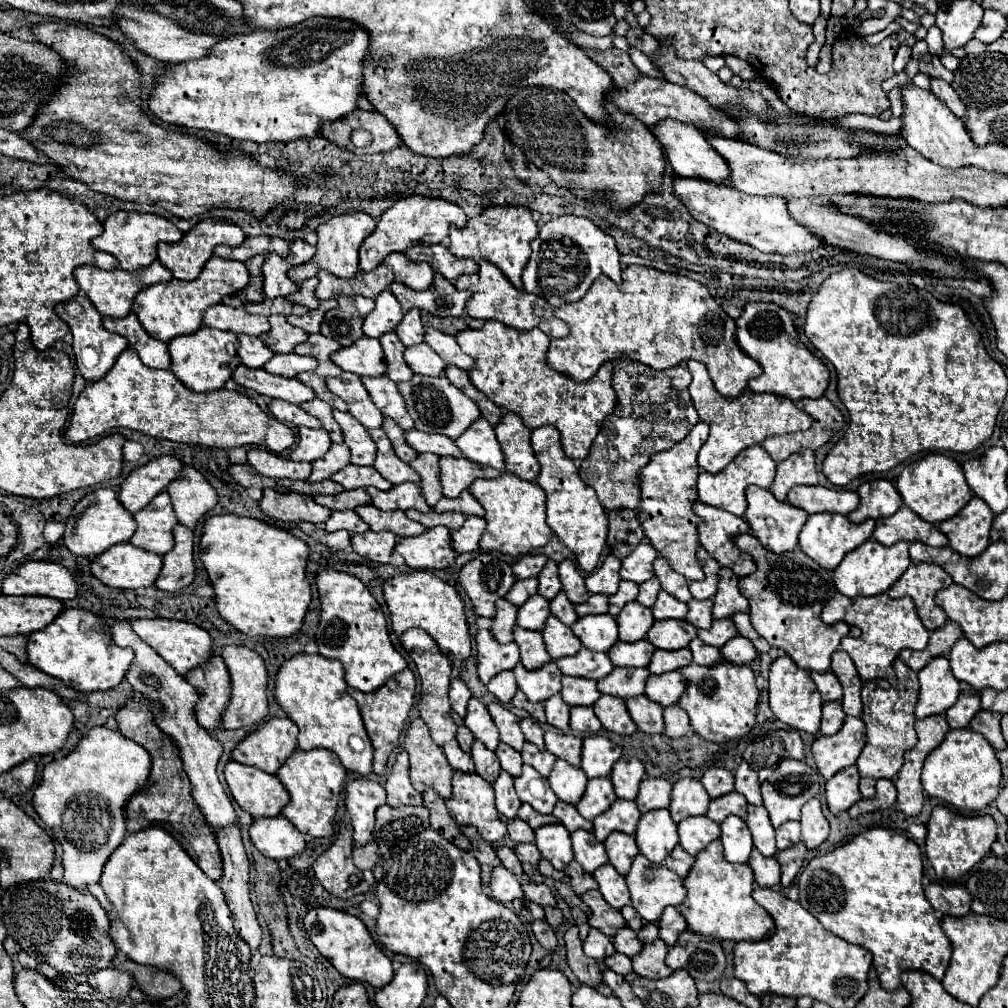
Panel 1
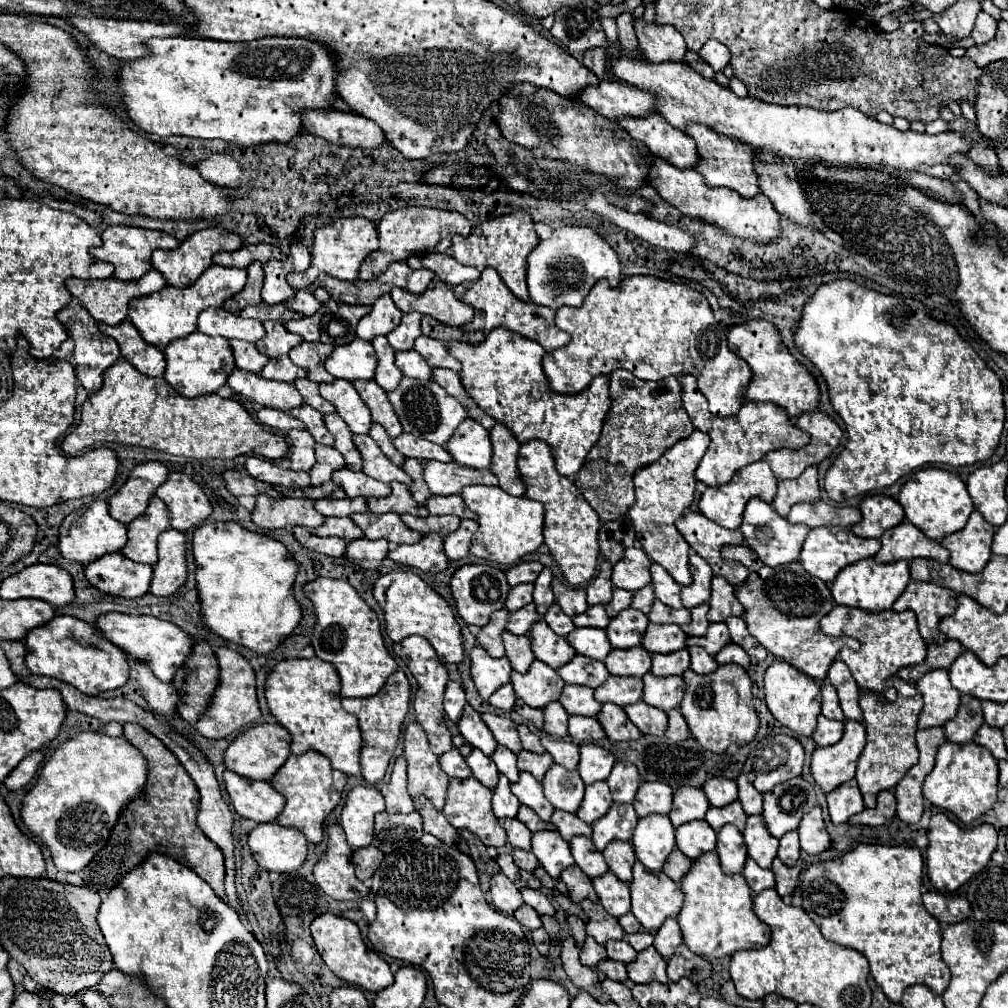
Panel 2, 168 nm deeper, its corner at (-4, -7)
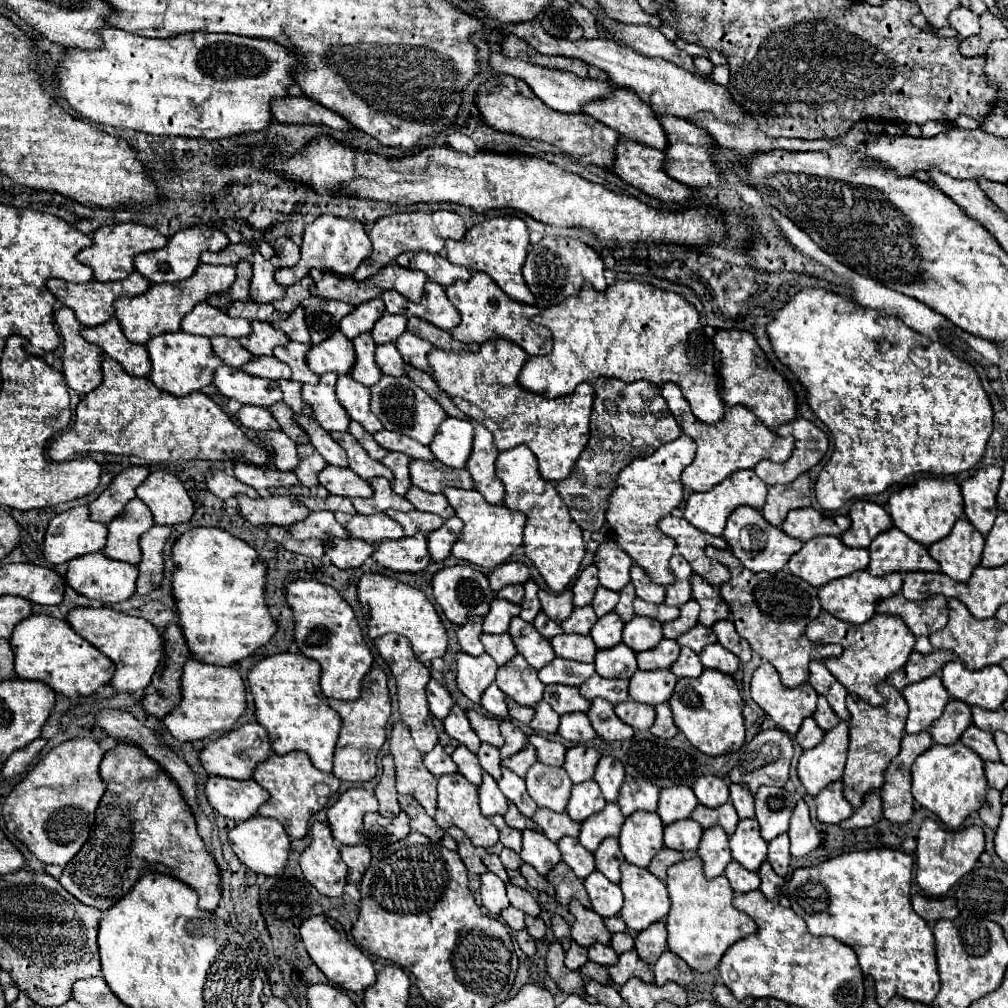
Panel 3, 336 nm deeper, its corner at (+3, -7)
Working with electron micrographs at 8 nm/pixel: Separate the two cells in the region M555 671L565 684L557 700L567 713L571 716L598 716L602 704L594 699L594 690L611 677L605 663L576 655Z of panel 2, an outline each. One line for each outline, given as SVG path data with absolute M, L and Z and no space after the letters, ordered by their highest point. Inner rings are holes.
M576 655L555 671L564 684L585 685L595 690L611 677L604 662L584 655Z
M565 684L557 700L571 716L598 716L602 704L594 699L594 690L585 685Z

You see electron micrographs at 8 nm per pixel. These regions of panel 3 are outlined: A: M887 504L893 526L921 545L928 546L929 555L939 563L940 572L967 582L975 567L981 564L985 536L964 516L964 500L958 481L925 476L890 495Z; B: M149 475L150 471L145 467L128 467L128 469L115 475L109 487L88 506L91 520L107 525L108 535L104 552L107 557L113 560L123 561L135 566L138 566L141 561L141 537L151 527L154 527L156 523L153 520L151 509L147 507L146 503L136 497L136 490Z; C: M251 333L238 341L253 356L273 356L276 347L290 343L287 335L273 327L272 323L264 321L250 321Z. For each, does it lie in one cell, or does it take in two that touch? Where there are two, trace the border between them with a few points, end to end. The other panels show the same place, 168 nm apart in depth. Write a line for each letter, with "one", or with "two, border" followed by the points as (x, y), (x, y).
A: two, border (963, 516), (954, 523), (952, 529), (945, 536), (928, 546)
B: two, border (135, 495), (120, 513), (106, 524)
C: one

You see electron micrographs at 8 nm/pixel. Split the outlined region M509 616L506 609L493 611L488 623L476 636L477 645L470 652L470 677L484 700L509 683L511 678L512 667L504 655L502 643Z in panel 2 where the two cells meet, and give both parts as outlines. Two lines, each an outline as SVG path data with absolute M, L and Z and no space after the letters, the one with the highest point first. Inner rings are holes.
M506 609L493 611L490 614L490 620L483 625L476 636L477 644L483 648L490 657L505 657L502 635L505 631L505 625L508 622L510 613Z
M477 644L470 652L470 677L480 697L488 700L490 695L509 683L512 667L505 657L494 658Z

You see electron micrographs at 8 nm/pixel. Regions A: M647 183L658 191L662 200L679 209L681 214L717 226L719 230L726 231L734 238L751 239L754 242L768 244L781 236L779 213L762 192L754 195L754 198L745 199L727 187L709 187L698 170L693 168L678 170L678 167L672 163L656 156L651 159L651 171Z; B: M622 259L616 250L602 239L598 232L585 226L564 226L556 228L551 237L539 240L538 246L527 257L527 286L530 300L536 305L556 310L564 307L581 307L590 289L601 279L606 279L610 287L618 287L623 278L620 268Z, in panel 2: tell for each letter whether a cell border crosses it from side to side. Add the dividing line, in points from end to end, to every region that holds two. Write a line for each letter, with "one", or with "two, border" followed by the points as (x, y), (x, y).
A: one
B: one

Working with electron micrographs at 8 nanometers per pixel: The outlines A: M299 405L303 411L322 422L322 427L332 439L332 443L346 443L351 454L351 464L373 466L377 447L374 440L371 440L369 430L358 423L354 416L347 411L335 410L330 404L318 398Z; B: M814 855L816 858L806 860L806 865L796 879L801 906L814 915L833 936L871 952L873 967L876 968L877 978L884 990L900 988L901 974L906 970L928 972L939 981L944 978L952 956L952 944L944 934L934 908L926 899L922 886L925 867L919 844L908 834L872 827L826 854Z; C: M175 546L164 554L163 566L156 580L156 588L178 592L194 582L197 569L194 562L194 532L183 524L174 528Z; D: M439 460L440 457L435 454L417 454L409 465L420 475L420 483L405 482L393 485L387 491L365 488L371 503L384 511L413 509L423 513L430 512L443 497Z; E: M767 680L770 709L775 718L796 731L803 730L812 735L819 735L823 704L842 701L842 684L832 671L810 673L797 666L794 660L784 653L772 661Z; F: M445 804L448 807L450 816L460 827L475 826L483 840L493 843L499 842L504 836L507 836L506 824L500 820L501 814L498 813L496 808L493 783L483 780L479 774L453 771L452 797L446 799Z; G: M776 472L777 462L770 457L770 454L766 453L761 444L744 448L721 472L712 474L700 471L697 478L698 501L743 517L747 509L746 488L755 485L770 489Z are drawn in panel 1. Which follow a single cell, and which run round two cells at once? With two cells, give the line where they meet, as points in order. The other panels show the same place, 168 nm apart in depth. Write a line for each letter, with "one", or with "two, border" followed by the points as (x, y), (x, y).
A: two, border (333, 409), (333, 418), (341, 430), (343, 442)
B: one
C: one
D: two, border (419, 483), (421, 494), (431, 508)
E: two, border (811, 673), (810, 677), (824, 703)
F: one
G: one

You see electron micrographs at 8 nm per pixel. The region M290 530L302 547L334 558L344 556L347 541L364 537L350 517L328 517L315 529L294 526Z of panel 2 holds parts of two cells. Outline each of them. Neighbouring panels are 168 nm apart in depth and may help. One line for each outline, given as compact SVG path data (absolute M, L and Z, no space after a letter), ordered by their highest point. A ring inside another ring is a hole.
M328 517L320 526L311 529L310 533L318 537L342 537L346 541L364 537L362 529L354 524L350 517Z
M294 526L290 530L298 543L309 551L334 558L344 556L347 541L342 539L342 537L318 537L318 535L310 533L310 530L306 529L306 527L299 526Z

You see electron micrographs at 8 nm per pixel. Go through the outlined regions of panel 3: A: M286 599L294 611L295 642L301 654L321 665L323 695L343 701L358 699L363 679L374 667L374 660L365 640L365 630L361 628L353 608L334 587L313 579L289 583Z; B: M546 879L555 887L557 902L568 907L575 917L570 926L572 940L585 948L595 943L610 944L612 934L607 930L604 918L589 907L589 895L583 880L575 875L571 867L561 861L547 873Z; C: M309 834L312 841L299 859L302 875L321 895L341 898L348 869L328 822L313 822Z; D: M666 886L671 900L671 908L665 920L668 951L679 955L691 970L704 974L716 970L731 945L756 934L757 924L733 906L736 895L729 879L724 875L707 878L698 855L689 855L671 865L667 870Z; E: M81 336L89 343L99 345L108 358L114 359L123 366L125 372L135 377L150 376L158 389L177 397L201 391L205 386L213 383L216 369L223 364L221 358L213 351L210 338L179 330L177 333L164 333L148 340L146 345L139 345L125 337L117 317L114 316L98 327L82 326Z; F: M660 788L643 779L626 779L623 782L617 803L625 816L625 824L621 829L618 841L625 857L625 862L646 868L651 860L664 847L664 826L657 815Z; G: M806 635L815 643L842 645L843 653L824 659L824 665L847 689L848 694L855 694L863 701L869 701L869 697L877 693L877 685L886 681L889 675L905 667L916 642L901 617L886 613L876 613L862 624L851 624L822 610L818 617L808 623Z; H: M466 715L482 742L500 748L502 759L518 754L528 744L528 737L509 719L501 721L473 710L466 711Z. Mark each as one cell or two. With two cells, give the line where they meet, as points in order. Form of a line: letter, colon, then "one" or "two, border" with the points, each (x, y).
A: one
B: two, border (568, 906), (575, 899), (585, 907), (588, 907)
C: one
D: one
E: two, border (146, 345), (145, 348), (150, 362), (150, 375)
F: two, border (655, 812), (636, 811), (626, 818)
G: one
H: two, border (501, 721), (499, 729), (503, 743), (499, 747)

